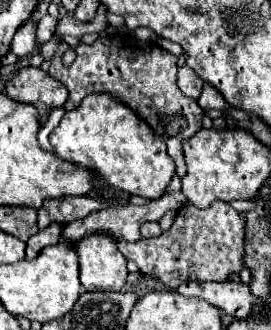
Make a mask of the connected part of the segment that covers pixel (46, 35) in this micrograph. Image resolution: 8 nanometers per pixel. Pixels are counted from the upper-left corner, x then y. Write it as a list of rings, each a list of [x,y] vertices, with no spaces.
[[[43,16],[35,28],[35,42],[37,48],[41,48],[45,42],[49,42],[55,36],[55,28],[57,28],[57,20],[53,20],[51,16]]]

